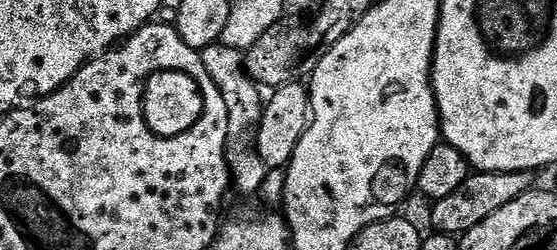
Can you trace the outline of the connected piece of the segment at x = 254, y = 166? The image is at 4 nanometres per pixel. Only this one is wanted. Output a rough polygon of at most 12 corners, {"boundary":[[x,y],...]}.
{"boundary":[[200,51],[227,109],[225,159],[234,191],[258,195],[268,168],[254,130],[262,91],[244,53]]}

